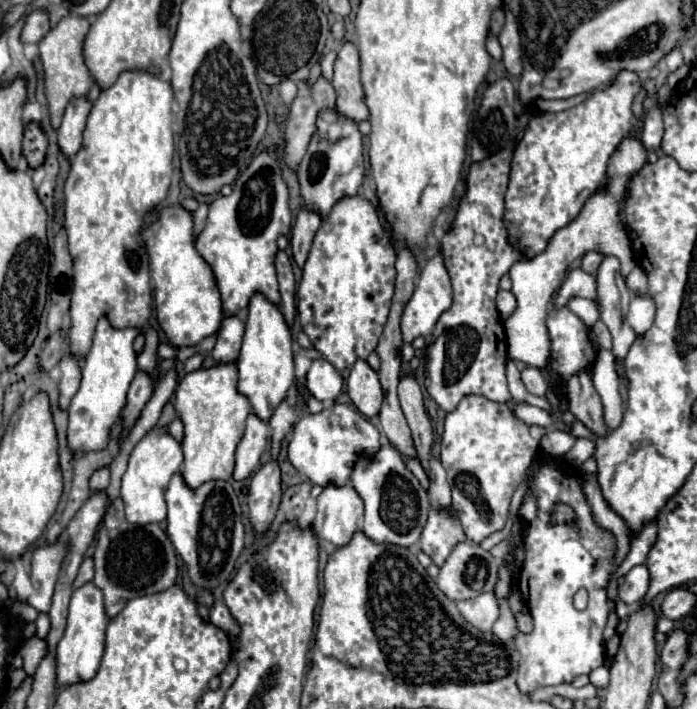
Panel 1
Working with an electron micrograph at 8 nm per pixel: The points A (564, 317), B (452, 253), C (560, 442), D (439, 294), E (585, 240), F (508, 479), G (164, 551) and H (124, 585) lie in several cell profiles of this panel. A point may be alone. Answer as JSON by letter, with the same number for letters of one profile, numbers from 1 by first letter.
{"A":1,"B":2,"C":3,"D":4,"E":5,"F":6,"G":7,"H":7}

